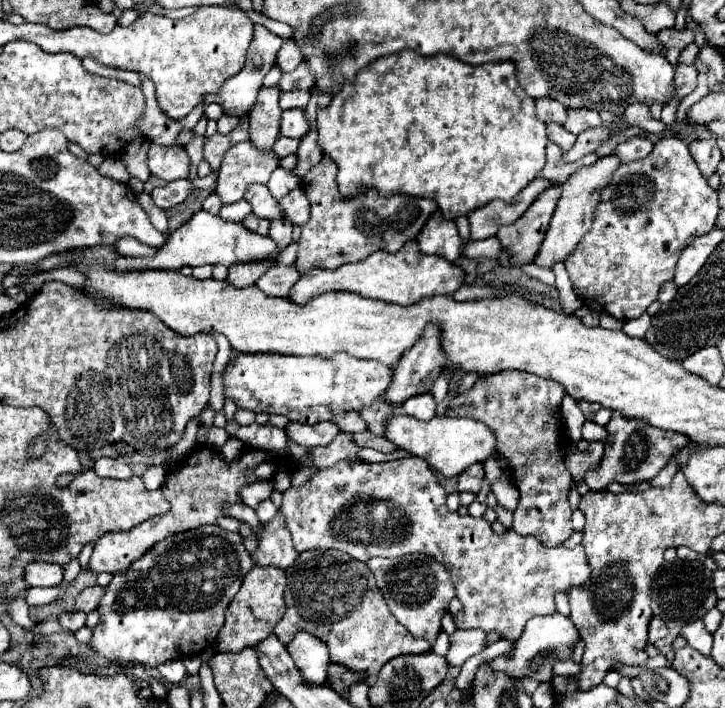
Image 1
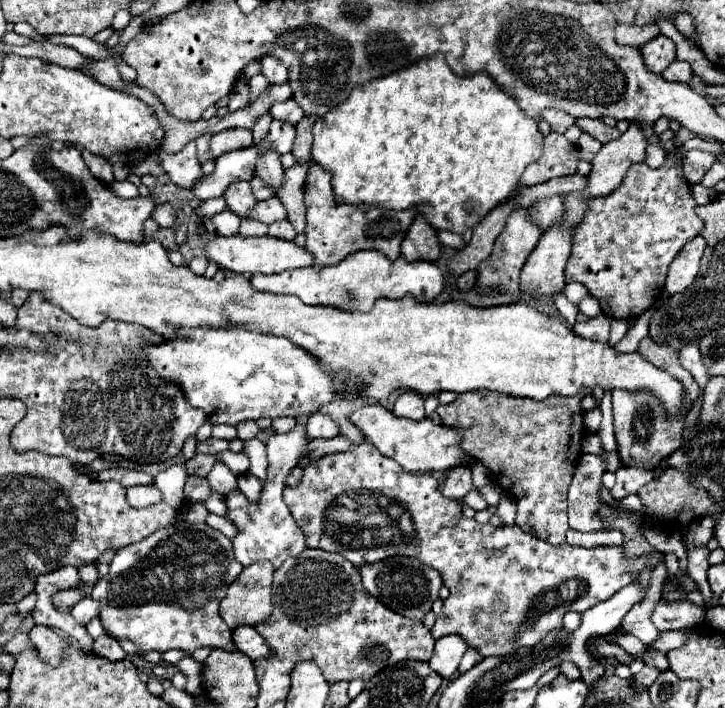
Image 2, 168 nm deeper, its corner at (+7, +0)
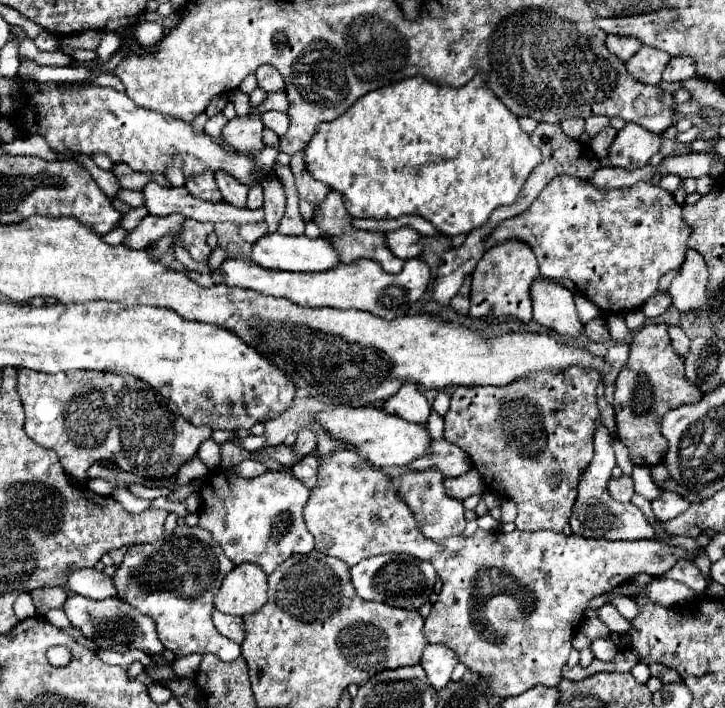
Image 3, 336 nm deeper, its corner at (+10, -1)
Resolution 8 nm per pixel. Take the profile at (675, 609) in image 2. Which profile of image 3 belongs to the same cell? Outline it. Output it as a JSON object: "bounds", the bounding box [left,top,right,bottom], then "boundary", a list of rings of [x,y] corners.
{"bounds":[612,596,640,620],"boundary":[[[618,596],[618,598],[612,598],[612,604],[616,606],[616,610],[628,618],[628,620],[634,620],[638,614],[640,614],[640,608],[638,604],[632,600],[632,598],[626,598],[626,596]]]}

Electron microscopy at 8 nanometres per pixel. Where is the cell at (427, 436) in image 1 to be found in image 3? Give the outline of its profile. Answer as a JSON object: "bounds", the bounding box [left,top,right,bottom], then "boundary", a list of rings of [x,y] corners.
{"bounds":[316,406,432,466],"boundary":[[[340,406],[324,414],[316,414],[316,420],[330,432],[336,440],[356,446],[374,466],[408,466],[412,460],[428,454],[432,438],[424,424],[408,424],[376,406]]]}

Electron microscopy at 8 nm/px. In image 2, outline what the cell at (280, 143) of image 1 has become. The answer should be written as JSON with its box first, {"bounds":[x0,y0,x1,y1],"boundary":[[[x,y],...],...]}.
{"bounds":[291,117,315,163],"boundary":[[[303,117],[295,129],[297,129],[297,137],[295,137],[295,145],[291,153],[295,155],[297,163],[311,163],[311,141],[313,141],[313,133],[311,133],[311,125],[315,123],[315,117]]]}

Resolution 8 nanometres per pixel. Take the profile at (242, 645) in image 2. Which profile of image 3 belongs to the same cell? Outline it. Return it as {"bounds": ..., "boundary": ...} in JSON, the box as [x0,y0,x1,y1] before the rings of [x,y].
{"bounds":[212,610,244,644],"boundary":[[[214,610],[212,620],[214,620],[214,626],[218,628],[218,632],[222,636],[226,636],[228,640],[238,642],[238,644],[244,642],[244,622],[242,622],[242,618],[220,614],[218,610]]]}

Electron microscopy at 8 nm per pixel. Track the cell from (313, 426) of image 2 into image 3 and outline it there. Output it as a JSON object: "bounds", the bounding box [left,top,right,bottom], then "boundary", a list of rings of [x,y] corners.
{"bounds":[294,428,318,456],"boundary":[[[302,428],[298,432],[298,438],[296,438],[296,444],[294,444],[294,450],[298,456],[306,456],[312,452],[312,448],[316,448],[318,444],[318,436],[310,430],[310,428]]]}

